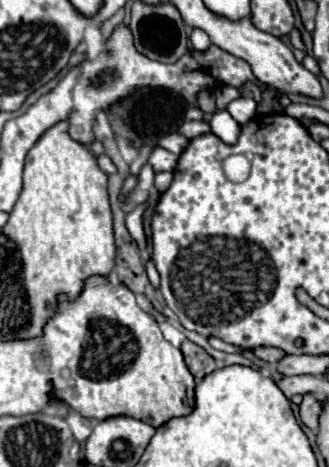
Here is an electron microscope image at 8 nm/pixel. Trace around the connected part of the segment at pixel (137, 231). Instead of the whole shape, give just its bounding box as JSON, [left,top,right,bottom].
[126,203,146,251]

